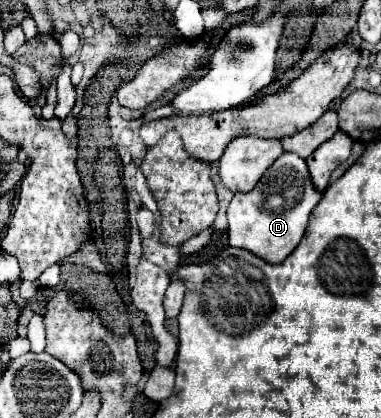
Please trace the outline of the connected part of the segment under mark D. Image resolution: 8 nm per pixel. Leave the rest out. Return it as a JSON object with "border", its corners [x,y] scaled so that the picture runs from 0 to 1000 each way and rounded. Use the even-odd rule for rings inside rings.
{"border":[[[745,364],[703,407],[698,421],[688,421],[688,431],[672,440],[672,450],[661,450],[651,464],[614,464],[609,483],[598,488],[598,569],[604,569],[604,589],[619,593],[640,593],[667,603],[672,612],[730,632],[740,627],[787,579],[787,569],[798,565],[798,550],[808,541],[808,517],[819,507],[819,498],[840,483],[845,459],[835,459],[814,431],[814,407],[803,402],[803,383],[787,373],[772,373],[766,364]]]}

